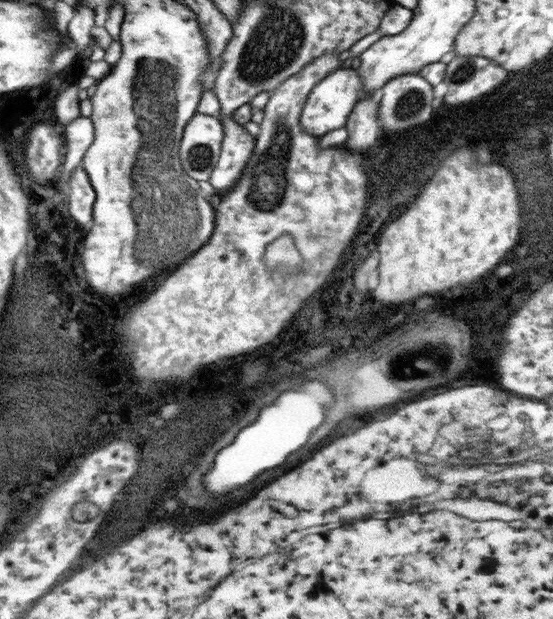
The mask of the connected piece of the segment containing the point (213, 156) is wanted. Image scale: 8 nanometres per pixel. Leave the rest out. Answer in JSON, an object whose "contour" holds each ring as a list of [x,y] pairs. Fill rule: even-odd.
{"contour":[[[198,113],[192,117],[183,132],[180,158],[186,173],[196,182],[204,182],[218,163],[225,131],[215,116]]]}

